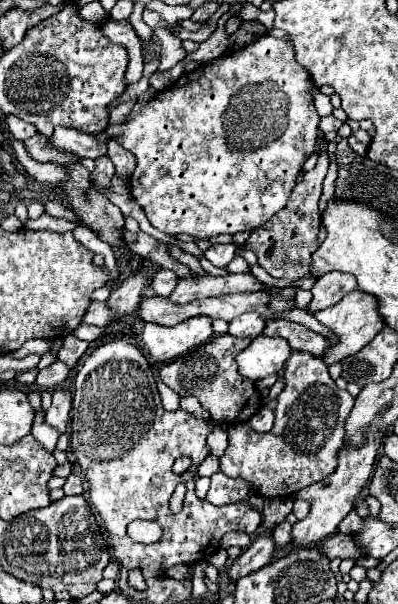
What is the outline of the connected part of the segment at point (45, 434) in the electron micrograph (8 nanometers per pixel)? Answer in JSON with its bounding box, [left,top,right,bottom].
[32,409,60,451]

